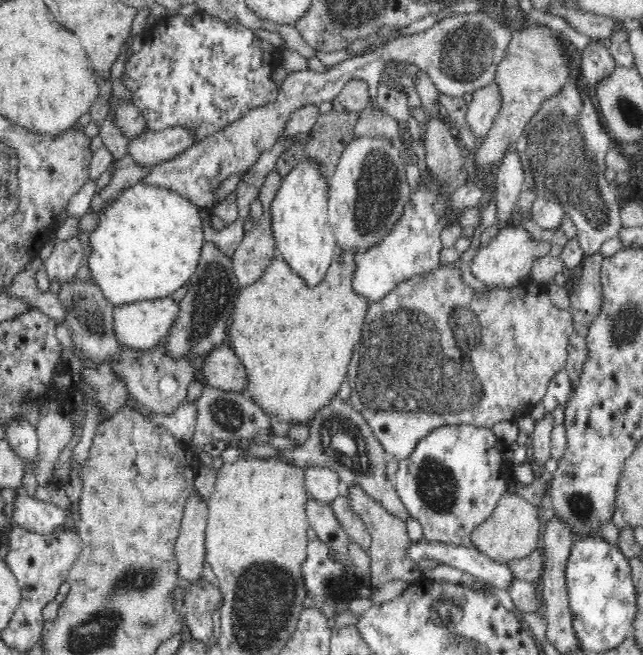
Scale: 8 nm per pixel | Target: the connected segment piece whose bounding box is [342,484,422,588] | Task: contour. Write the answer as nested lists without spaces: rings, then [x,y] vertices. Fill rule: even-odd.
[[[357,484],[348,488],[343,487],[342,491],[348,495],[349,504],[352,505],[354,512],[362,517],[364,525],[371,534],[371,545],[367,554],[371,560],[372,587],[381,587],[389,580],[403,580],[409,583],[420,578],[422,573],[416,562],[408,557],[408,552],[405,552],[410,543],[406,522],[390,514],[380,502],[370,498]]]

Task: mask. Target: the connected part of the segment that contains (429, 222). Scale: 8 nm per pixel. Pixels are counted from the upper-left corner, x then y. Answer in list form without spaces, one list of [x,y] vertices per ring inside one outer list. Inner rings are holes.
[[[432,180],[432,188],[420,186],[420,190],[414,190],[409,196],[409,204],[400,214],[396,227],[374,246],[368,250],[355,253],[355,273],[353,286],[356,295],[364,296],[369,303],[380,303],[390,292],[397,288],[400,282],[404,282],[412,276],[422,274],[440,265],[440,251],[442,243],[440,235],[442,224],[440,216],[446,214],[446,200],[440,196],[440,180]]]

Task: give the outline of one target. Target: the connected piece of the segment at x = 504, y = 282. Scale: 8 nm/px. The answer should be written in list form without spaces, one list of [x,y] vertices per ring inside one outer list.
[[[516,223],[500,230],[486,246],[478,248],[477,253],[473,256],[470,270],[477,281],[488,286],[514,286],[516,282],[522,282],[526,274],[529,274],[534,261],[538,258],[534,256],[538,256],[536,242],[524,226]]]

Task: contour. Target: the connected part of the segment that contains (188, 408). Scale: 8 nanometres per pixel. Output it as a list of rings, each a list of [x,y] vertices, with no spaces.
[[[183,401],[172,414],[154,413],[149,410],[140,408],[140,413],[147,418],[154,426],[164,426],[170,434],[179,441],[191,440],[194,437],[194,432],[197,424],[197,407],[190,404],[188,401]]]

